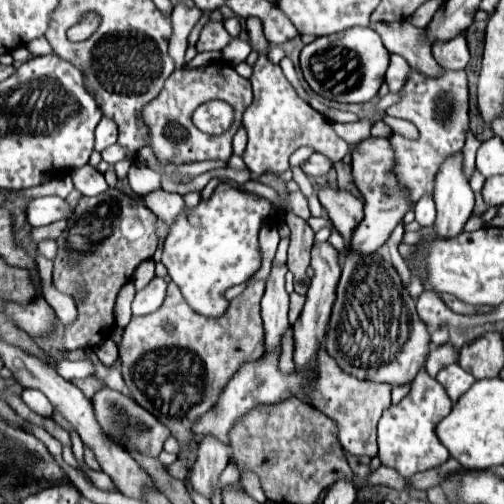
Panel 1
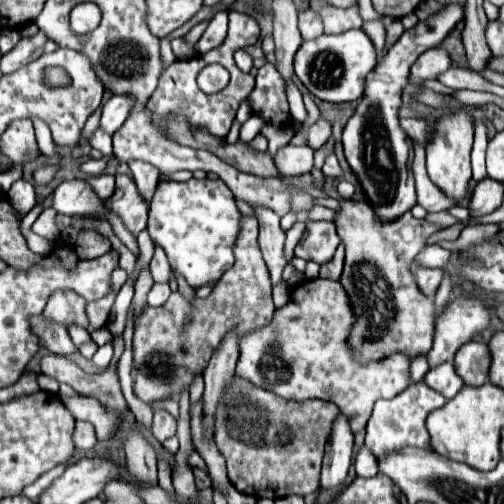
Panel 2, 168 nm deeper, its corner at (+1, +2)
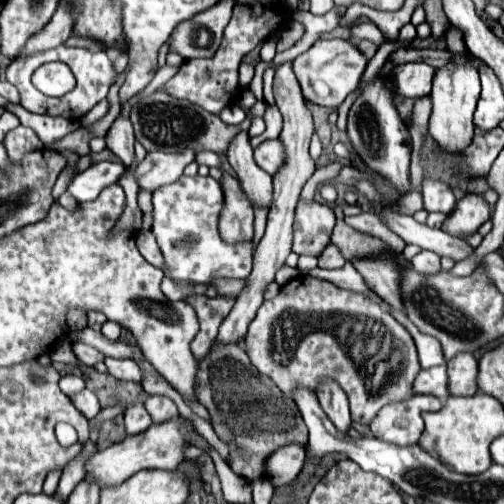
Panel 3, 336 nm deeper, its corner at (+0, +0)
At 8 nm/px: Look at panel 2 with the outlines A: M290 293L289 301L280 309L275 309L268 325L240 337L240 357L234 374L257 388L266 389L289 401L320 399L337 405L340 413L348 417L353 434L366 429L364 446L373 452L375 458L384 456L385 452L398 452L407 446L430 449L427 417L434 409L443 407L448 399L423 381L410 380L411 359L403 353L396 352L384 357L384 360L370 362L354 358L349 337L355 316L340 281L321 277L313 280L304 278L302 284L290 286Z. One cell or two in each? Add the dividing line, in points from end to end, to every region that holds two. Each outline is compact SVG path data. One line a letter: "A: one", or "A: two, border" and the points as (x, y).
A: two, border (412, 383), (390, 398), (379, 398), (372, 406), (370, 416), (365, 425), (366, 428)

